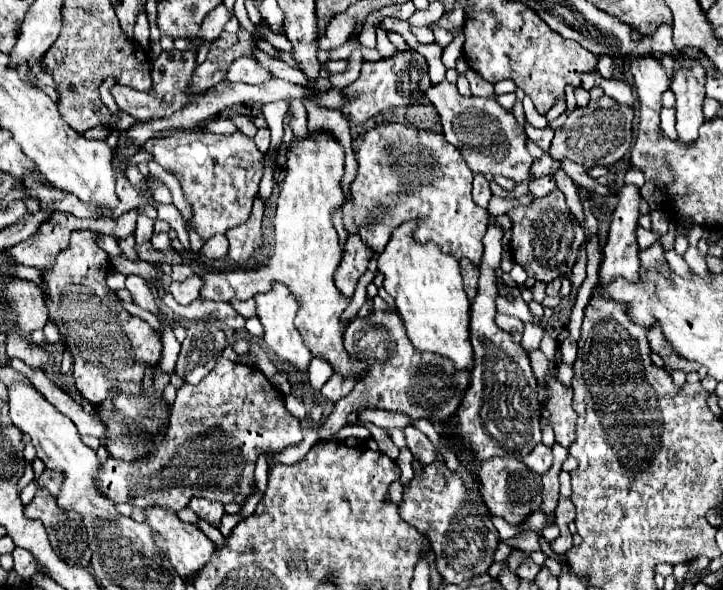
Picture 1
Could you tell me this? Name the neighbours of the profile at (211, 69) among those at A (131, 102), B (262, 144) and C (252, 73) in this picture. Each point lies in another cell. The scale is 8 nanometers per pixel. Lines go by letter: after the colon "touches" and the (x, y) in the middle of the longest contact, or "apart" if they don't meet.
A: touches (188, 82)
B: apart
C: touches (233, 61)

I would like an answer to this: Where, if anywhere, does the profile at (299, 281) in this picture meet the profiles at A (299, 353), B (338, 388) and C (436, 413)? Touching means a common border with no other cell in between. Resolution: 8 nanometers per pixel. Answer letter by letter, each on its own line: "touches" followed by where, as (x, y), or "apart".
A: touches (296, 312)
B: touches (344, 378)
C: touches (351, 355)

